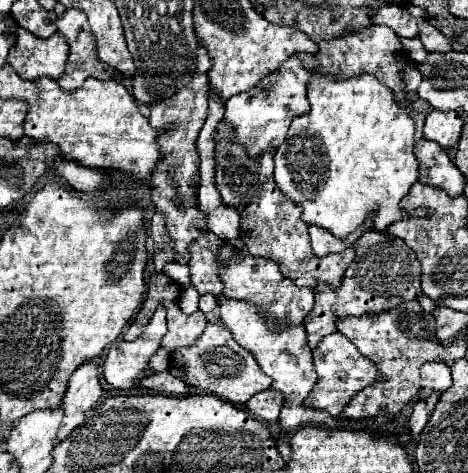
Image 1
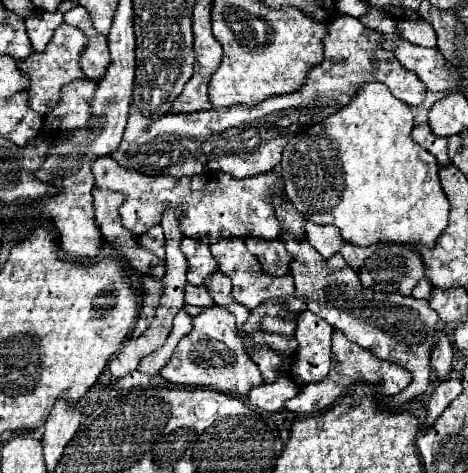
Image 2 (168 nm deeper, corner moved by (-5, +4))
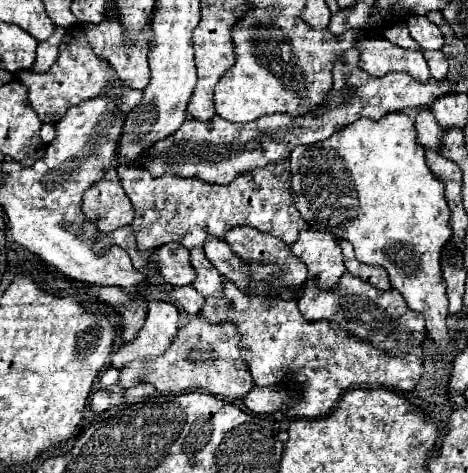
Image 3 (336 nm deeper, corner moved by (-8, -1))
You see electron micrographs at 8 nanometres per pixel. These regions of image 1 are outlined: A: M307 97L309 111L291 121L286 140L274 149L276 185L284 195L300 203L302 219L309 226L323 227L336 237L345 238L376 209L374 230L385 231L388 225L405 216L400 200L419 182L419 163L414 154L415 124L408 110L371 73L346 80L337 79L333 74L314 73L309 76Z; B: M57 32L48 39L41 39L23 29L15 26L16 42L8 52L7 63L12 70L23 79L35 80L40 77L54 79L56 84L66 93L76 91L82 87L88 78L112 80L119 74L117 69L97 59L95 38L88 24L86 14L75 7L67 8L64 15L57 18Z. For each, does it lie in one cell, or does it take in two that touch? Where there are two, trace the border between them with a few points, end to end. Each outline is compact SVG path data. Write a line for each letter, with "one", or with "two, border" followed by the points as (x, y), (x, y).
A: one
B: two, border (57, 31), (67, 43), (68, 53), (64, 70), (55, 80)

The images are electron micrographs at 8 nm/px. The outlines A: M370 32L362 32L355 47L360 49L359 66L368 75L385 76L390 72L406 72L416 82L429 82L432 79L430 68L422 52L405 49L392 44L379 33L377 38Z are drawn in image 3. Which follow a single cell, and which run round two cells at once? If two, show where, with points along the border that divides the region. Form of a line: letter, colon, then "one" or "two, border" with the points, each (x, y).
A: one

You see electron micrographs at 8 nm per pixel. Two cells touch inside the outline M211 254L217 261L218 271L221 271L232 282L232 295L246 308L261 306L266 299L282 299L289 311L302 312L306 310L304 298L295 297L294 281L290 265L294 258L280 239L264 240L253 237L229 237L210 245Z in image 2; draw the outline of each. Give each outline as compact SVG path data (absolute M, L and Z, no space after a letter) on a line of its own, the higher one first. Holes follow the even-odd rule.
M242 237L221 239L221 241L211 244L210 250L215 261L217 261L218 271L229 277L230 282L232 282L232 295L237 303L245 305L250 310L261 306L261 303L266 301L266 299L279 298L283 300L289 311L302 312L306 310L305 299L295 297L292 276L271 276L265 274L257 256L247 250Z
M243 237L247 250L257 256L262 271L271 276L291 276L290 265L294 258L280 239L264 240Z

